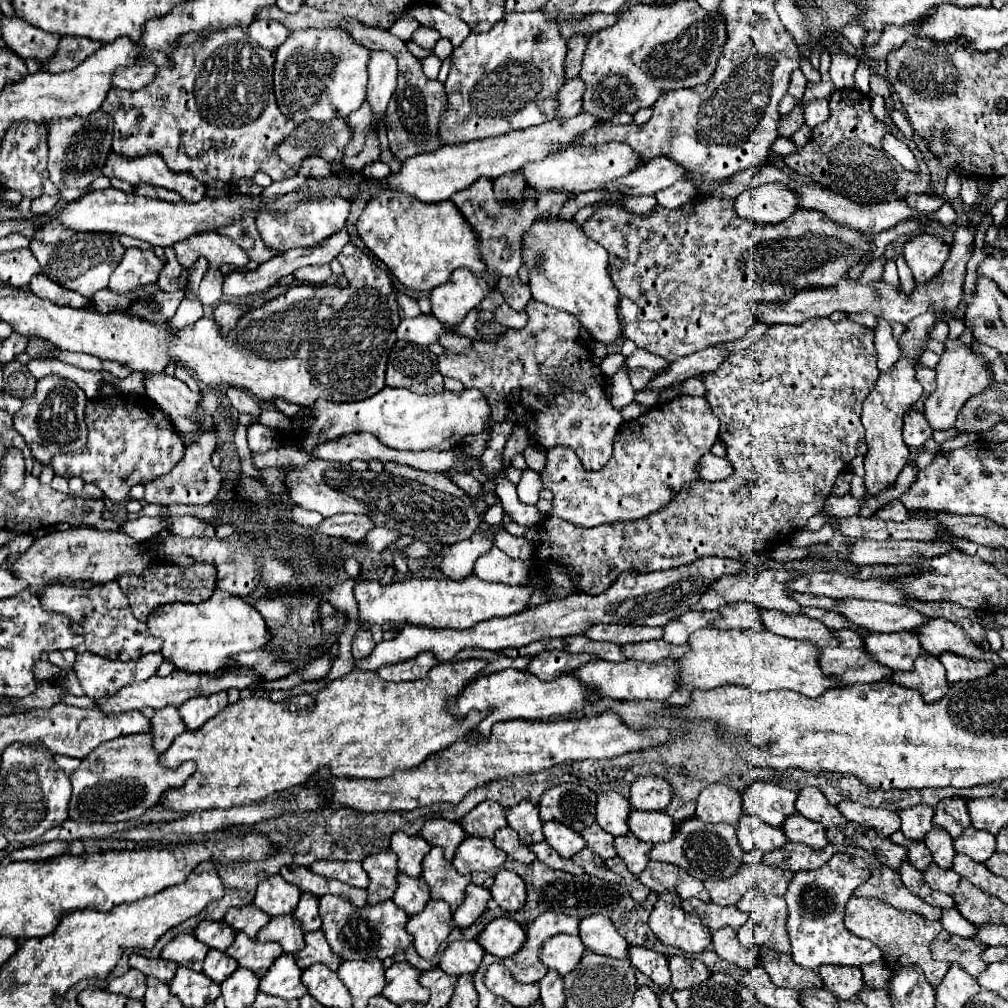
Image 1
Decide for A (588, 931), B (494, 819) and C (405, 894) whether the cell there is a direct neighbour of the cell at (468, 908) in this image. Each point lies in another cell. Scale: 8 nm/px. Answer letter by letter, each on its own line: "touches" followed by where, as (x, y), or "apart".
A: apart
B: apart
C: apart

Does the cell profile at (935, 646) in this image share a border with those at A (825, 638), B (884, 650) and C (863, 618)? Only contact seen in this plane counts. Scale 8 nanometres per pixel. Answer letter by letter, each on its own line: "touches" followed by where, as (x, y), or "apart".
A: apart
B: touches (919, 640)
C: touches (922, 623)

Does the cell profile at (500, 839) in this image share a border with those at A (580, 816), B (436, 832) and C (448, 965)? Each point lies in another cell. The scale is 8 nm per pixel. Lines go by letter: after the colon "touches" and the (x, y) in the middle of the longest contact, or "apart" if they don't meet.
A: apart
B: apart
C: apart

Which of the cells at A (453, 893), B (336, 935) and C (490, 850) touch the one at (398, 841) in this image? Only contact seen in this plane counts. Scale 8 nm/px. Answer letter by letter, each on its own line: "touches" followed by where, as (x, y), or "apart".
A: touches (422, 860)
B: apart
C: apart

